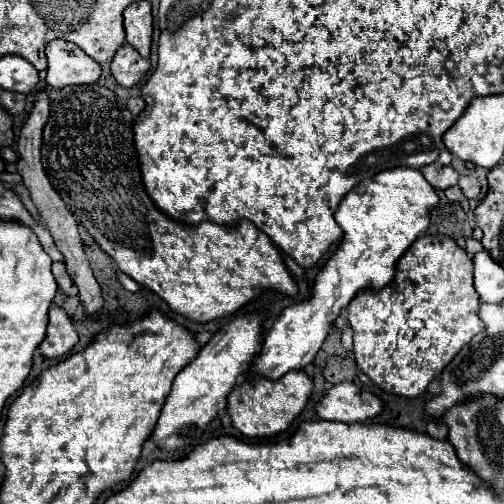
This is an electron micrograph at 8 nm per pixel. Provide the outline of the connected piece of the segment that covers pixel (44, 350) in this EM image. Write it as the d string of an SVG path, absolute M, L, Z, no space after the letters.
M62 307L50 309L50 321L48 321L48 333L44 341L40 343L40 353L46 359L58 359L66 355L74 345L78 343L78 333L70 321L70 317L64 313Z

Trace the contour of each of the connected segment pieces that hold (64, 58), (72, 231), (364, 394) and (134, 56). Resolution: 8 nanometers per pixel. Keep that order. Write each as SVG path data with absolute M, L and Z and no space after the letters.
M50 41L46 45L50 87L62 89L66 85L88 85L96 83L100 77L100 65L88 57L78 45L68 41Z
M42 91L36 95L36 103L34 103L34 109L26 121L26 125L22 127L20 131L20 137L18 137L18 153L20 153L20 161L16 163L16 169L18 173L22 175L24 179L24 185L28 187L30 195L32 195L32 201L40 213L40 217L44 219L48 231L52 233L54 241L56 241L56 247L62 251L62 255L66 257L66 267L68 267L68 275L72 277L74 285L78 287L80 291L80 301L82 301L82 307L84 307L84 313L90 317L90 315L98 315L100 309L102 309L102 293L100 293L100 285L98 281L94 279L94 273L90 269L90 263L84 255L84 245L82 245L82 239L78 235L78 225L76 225L76 219L74 215L70 213L70 209L64 205L64 201L60 199L60 195L54 191L54 187L50 185L46 173L44 173L44 167L40 163L40 147L42 147L42 129L48 121L48 113L50 113L50 99L48 95Z
M354 383L334 385L318 403L316 413L320 419L344 421L344 423L364 423L382 411L384 403L370 391L356 387Z
M124 43L116 51L110 63L110 73L122 87L134 87L146 75L148 69L150 69L150 61L140 57L136 49L128 43Z

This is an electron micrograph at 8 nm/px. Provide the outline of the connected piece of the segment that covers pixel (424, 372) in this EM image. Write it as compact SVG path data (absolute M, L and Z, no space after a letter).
M422 235L400 257L394 279L378 291L364 289L348 305L348 321L354 331L354 359L356 365L384 391L418 397L426 391L428 383L440 375L440 371L452 361L452 357L468 345L468 341L484 331L484 323L478 317L480 295L474 289L472 259L454 239L446 235Z

